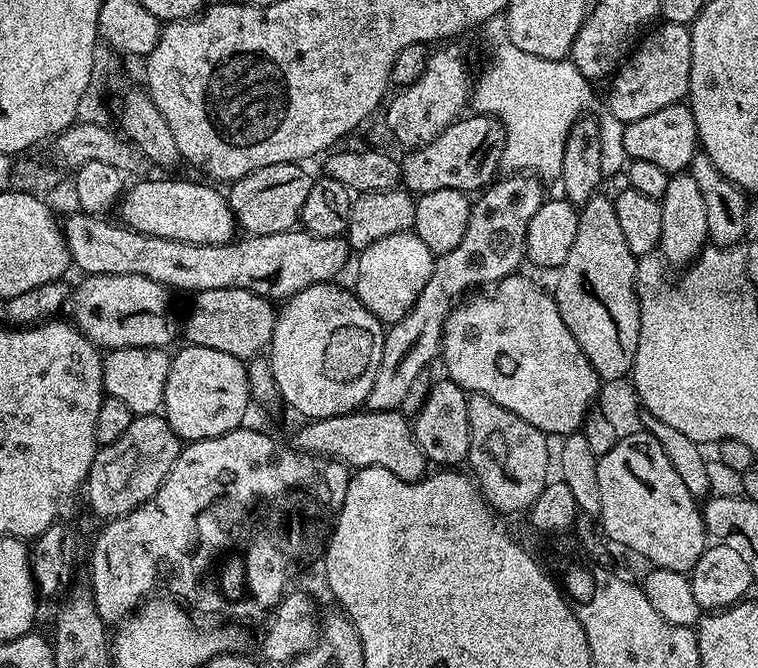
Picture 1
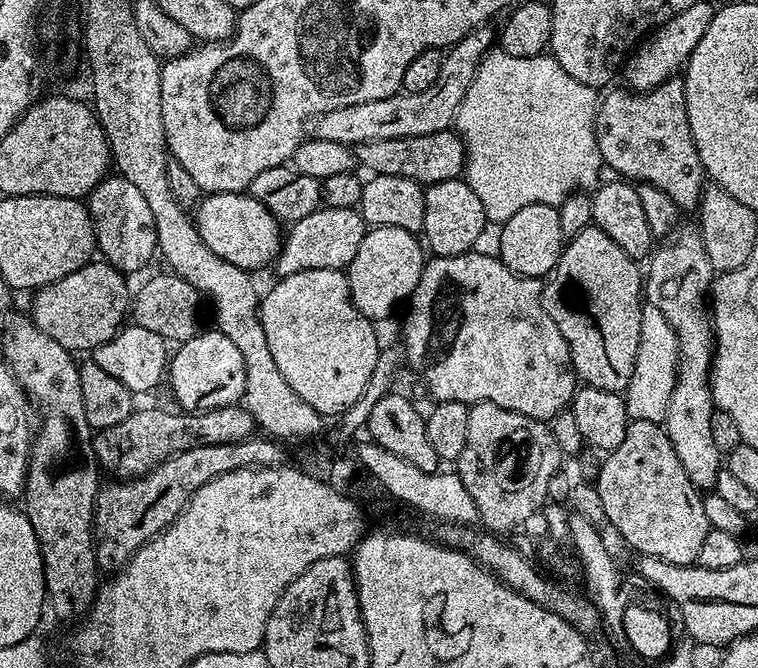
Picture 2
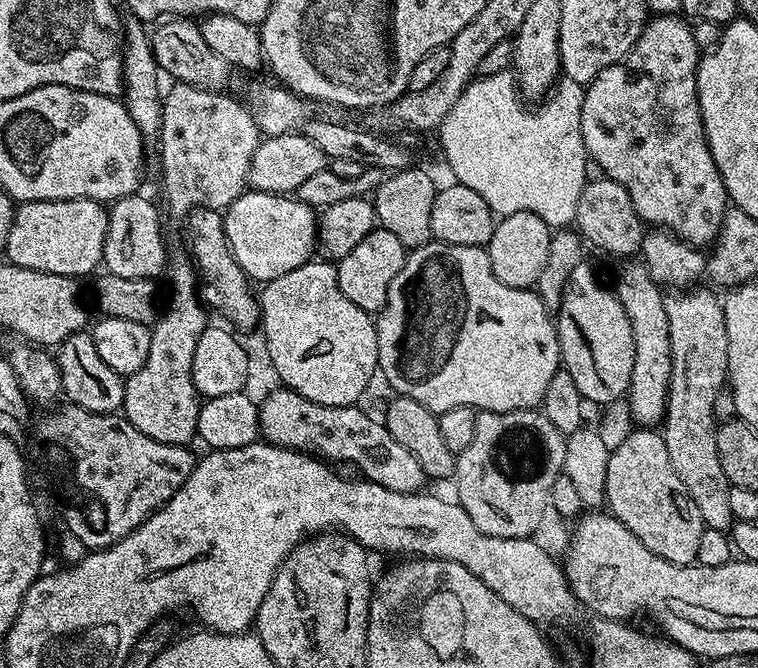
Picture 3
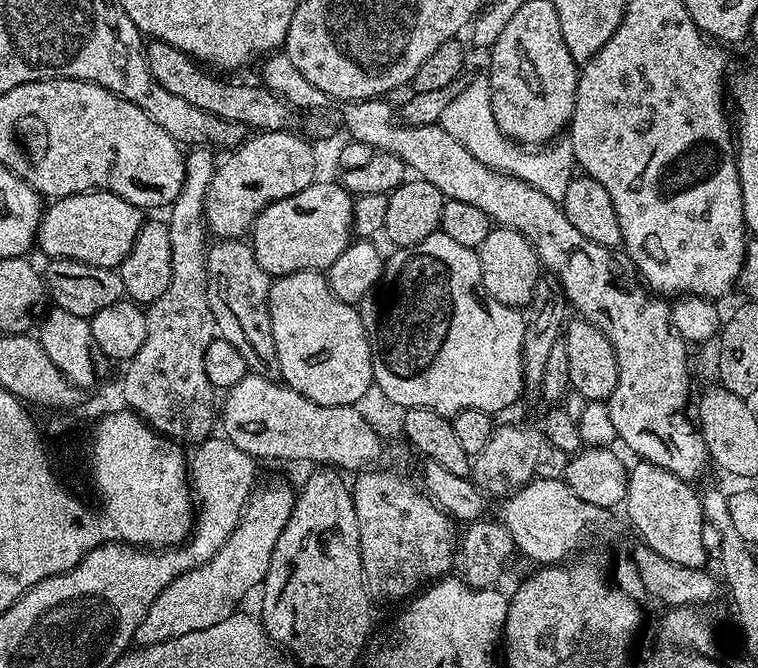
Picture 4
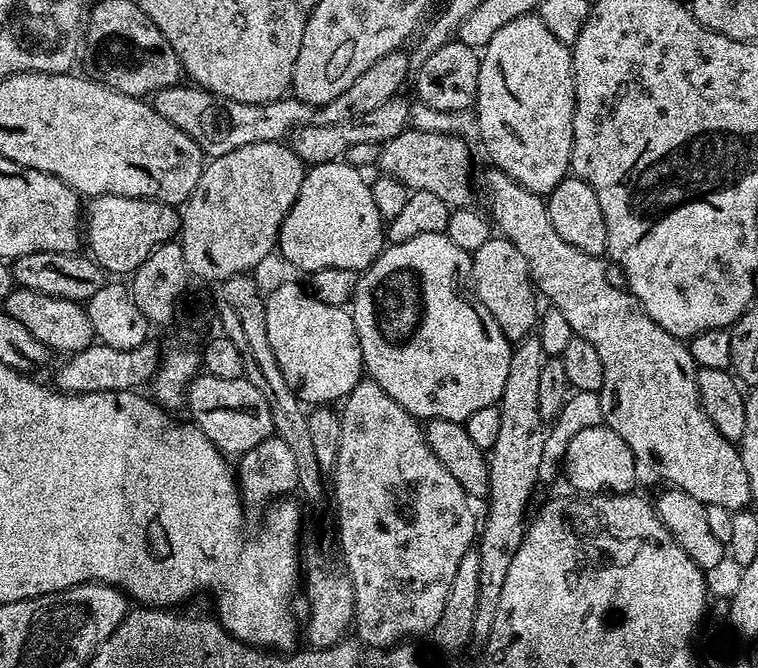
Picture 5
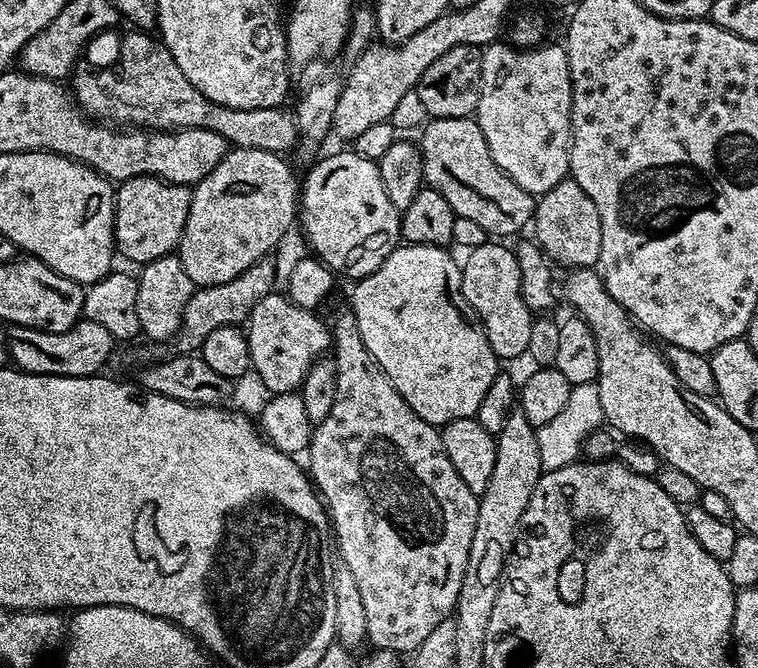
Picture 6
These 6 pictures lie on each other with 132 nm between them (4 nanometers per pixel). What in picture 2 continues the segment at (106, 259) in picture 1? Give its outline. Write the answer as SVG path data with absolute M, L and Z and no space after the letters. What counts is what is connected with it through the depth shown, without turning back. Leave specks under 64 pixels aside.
M321 206L314 214L295 221L287 229L280 245L280 254L274 261L276 276L283 277L298 274L304 270L330 270L331 268L347 269L349 262L358 254L362 238L366 231L363 216L356 208L329 208Z

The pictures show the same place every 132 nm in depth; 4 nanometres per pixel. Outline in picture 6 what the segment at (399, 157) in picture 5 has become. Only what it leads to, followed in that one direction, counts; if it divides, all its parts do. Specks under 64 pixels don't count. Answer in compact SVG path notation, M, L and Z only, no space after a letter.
M466 116L441 120L432 118L423 125L420 134L418 143L425 185L438 190L438 194L450 202L457 216L471 218L492 238L508 238L504 236L512 236L533 223L536 200L497 166L475 119Z

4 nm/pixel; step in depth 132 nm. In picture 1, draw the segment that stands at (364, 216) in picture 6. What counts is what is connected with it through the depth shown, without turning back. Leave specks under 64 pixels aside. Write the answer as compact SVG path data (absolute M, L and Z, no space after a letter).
M140 180L133 188L131 185L122 197L121 219L135 232L170 238L183 244L227 244L238 232L236 215L230 210L227 195L223 191L211 188L216 187L211 183L208 184L199 184L196 180Z

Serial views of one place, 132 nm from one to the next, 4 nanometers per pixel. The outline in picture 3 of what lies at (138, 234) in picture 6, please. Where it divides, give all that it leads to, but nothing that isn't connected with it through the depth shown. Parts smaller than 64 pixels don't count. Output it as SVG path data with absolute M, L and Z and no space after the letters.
M29 200L13 211L10 234L6 238L7 263L17 264L26 270L81 278L87 272L95 273L104 258L104 243L108 229L108 208L98 200Z

